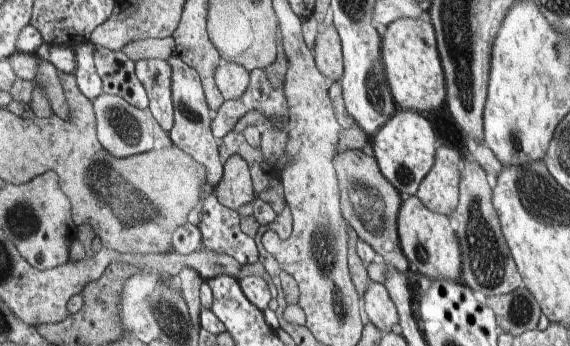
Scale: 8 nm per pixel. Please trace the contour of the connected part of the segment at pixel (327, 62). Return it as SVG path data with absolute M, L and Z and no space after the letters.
M322 24L315 42L315 61L323 76L331 82L340 82L344 74L342 44L333 24Z

